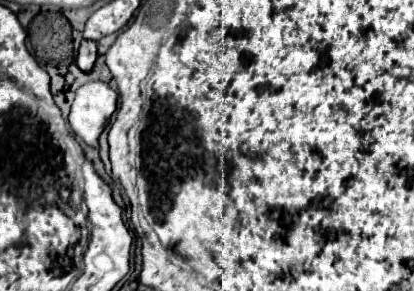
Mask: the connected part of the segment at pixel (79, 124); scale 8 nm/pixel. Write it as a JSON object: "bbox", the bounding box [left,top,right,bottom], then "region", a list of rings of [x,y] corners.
{"bbox":[70,82,118,146],"region":[[[86,82],[84,86],[80,86],[76,90],[76,98],[72,102],[72,110],[70,110],[70,126],[72,130],[90,146],[98,146],[98,136],[102,134],[106,122],[110,120],[112,112],[116,110],[116,100],[118,100],[118,94],[106,84],[106,82]]]}

